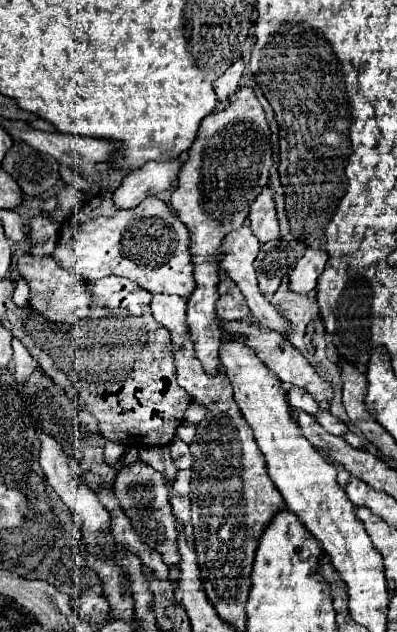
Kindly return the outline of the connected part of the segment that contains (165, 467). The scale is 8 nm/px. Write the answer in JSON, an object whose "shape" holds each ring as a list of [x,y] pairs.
{"shape":[[[149,447],[149,449],[139,449],[139,459],[153,465],[167,481],[167,485],[171,487],[173,481],[175,481],[175,475],[177,475],[177,467],[173,465],[171,461],[171,455],[169,455],[169,449],[167,447]]]}

